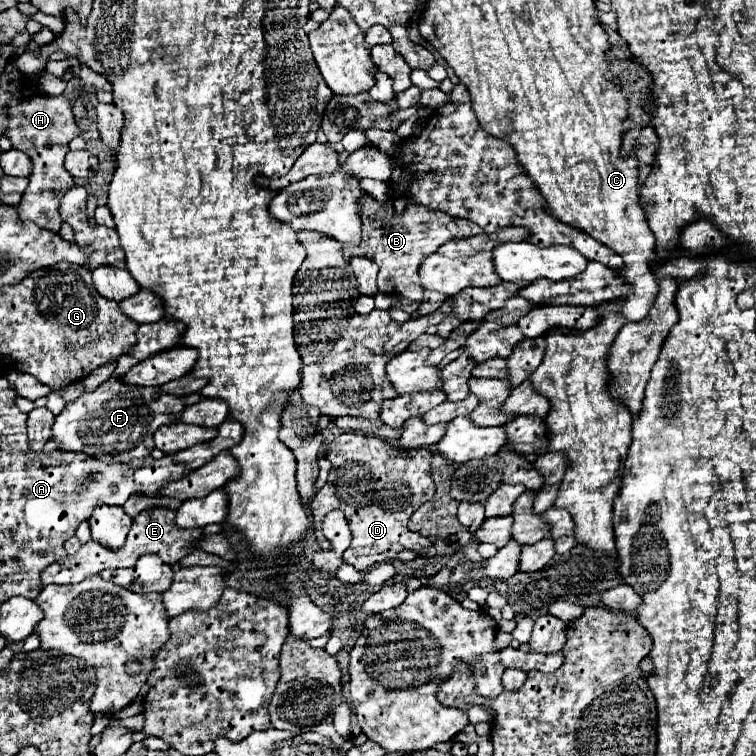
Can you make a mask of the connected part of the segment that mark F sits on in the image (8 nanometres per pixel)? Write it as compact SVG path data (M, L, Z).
M111 377L93 393L83 393L57 415L53 439L59 441L65 451L83 451L105 463L127 463L151 455L155 449L153 433L161 425L173 425L183 409L183 399L161 391L161 387L131 387L123 385L121 377Z

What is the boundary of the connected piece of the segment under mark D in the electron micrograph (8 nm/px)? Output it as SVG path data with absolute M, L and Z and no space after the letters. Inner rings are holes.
M343 433L327 445L325 457L333 463L333 467L327 485L313 497L313 527L315 531L321 531L323 517L333 509L341 509L345 513L353 535L351 547L343 553L345 563L365 571L371 565L393 561L395 553L403 549L413 549L421 557L435 555L429 539L407 529L409 517L435 495L429 449L399 449L377 437Z

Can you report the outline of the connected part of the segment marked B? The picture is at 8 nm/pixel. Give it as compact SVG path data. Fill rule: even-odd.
M371 195L361 201L361 217L365 221L365 231L363 231L363 241L359 247L345 247L345 257L367 257L373 259L381 271L379 271L379 291L407 297L421 301L423 299L423 285L419 279L419 267L425 257L435 253L443 243L451 239L467 239L481 235L483 229L475 225L469 219L459 219L451 217L443 211L433 211L423 205L407 203L405 199L391 199L385 205L379 205Z

